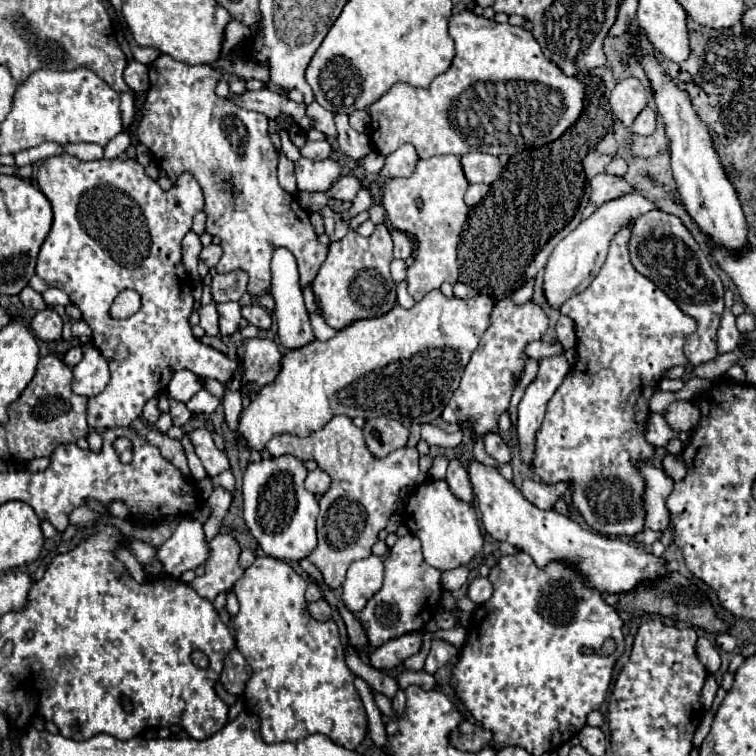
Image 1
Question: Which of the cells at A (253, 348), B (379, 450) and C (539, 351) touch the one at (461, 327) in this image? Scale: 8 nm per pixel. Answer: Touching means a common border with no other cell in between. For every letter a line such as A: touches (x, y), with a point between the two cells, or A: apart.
A: touches (278, 372)
B: touches (389, 418)
C: apart

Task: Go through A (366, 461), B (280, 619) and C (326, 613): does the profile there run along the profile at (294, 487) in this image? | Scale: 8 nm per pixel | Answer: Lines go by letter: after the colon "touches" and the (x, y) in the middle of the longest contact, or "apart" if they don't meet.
A: touches (315, 529)
B: touches (277, 558)
C: apart

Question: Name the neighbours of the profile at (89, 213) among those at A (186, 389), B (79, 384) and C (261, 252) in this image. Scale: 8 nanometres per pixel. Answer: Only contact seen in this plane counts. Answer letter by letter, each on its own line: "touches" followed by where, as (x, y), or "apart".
A: touches (183, 369)
B: touches (107, 366)
C: touches (196, 181)

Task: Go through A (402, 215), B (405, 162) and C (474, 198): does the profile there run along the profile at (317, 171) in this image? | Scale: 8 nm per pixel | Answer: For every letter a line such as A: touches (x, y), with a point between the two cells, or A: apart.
A: apart
B: apart
C: apart

